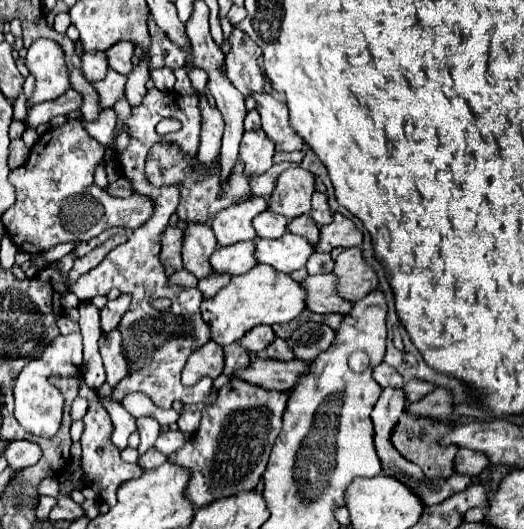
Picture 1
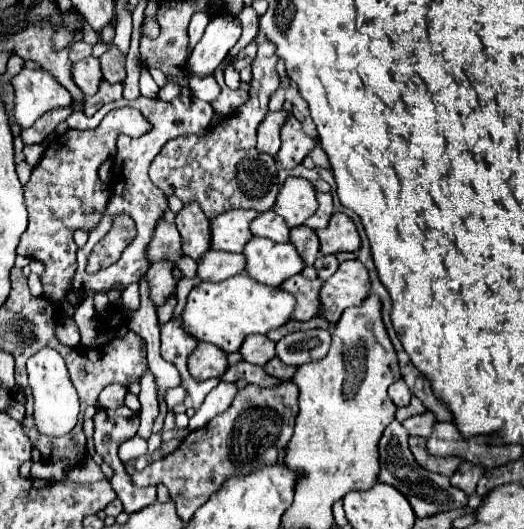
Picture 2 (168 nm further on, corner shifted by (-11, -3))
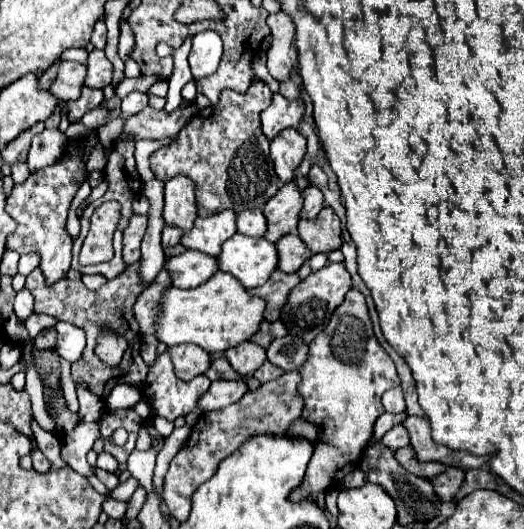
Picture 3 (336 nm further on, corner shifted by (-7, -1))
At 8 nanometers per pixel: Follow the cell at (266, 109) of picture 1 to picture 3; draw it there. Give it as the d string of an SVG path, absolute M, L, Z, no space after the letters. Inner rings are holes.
M284 129L284 133L278 133L270 141L270 159L282 183L294 179L296 167L300 165L304 153L306 153L306 139L296 129Z

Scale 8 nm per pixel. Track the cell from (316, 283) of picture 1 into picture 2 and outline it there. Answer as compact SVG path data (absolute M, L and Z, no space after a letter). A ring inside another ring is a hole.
M294 275L294 277L286 279L282 285L286 287L286 291L292 291L292 295L296 295L296 299L298 299L296 311L292 313L294 319L308 321L308 319L314 319L320 315L320 309L322 309L320 289L324 285L322 279L310 281L302 275Z

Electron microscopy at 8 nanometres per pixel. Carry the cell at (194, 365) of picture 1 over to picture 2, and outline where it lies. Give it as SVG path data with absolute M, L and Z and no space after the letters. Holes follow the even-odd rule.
M200 343L188 357L188 369L194 379L204 381L210 377L222 377L228 369L228 357L220 347L212 343Z

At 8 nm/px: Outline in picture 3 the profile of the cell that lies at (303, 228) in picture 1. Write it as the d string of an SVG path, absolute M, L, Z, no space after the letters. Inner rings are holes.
M284 235L276 243L276 251L278 251L278 269L284 273L296 273L300 265L312 257L310 249L300 241L298 235Z

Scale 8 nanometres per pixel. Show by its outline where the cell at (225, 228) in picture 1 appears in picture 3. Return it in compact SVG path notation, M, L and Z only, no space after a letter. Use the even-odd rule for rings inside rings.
M226 209L212 217L196 217L192 231L180 237L180 245L216 257L220 245L236 233L236 213Z

